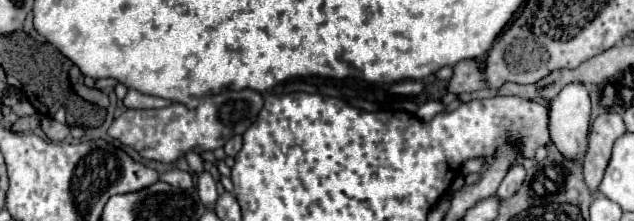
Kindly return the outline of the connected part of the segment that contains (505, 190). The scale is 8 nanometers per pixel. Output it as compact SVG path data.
M514 165L514 167L510 169L510 173L504 177L504 181L502 181L502 185L498 187L498 193L496 193L496 195L498 195L500 199L512 197L512 195L522 187L524 177L526 177L524 167L522 167L522 165Z

